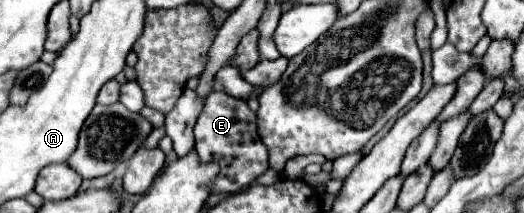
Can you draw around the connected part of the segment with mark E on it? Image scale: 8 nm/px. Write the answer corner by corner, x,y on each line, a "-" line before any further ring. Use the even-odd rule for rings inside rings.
210,94
206,106
196,122
196,152
202,162
218,162
220,174
210,182
210,194
234,194
256,182
268,170
268,150
256,132
256,114
244,100
230,98
228,94

